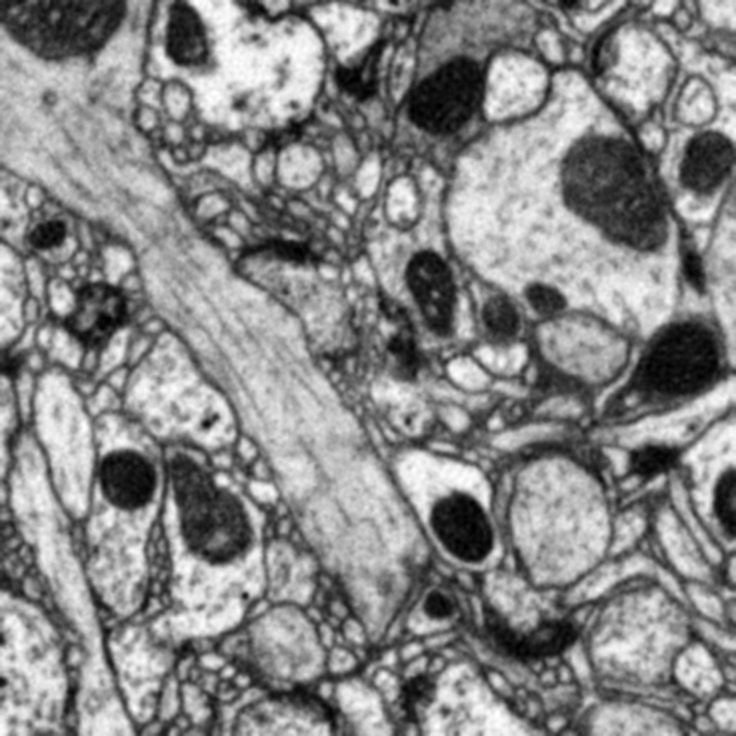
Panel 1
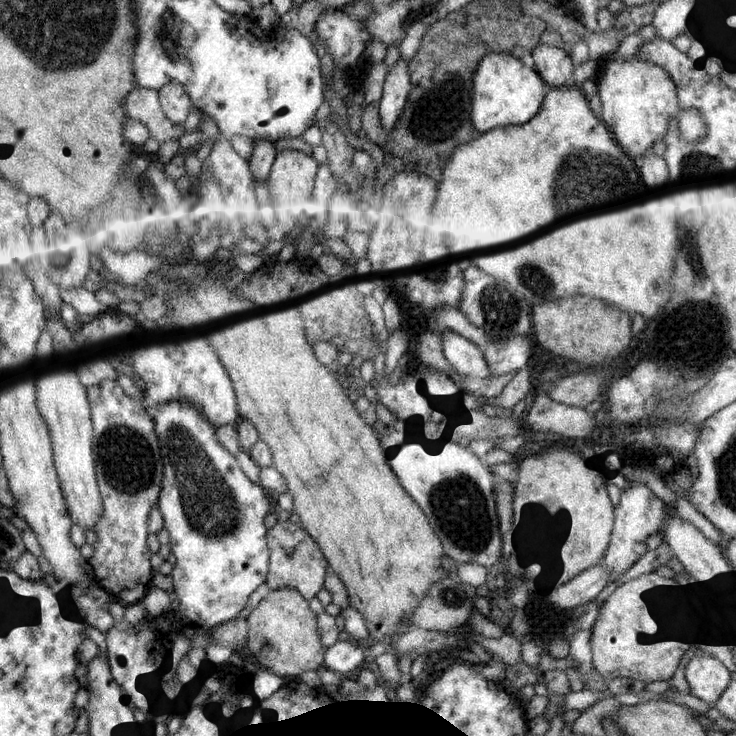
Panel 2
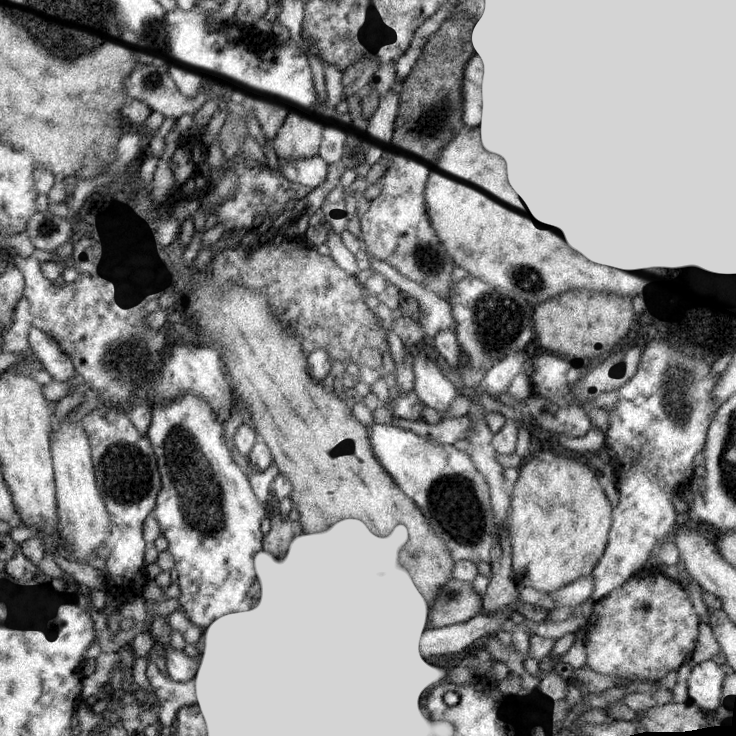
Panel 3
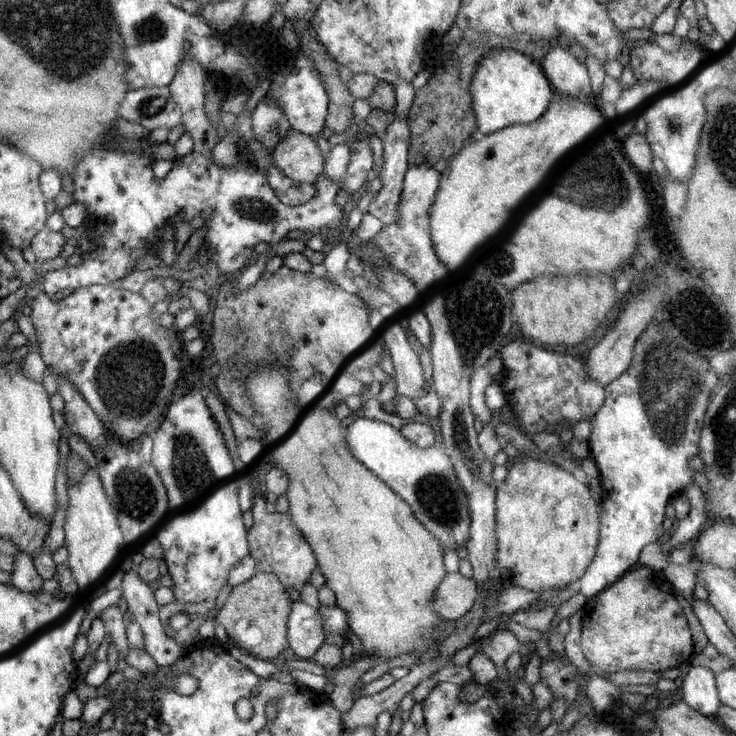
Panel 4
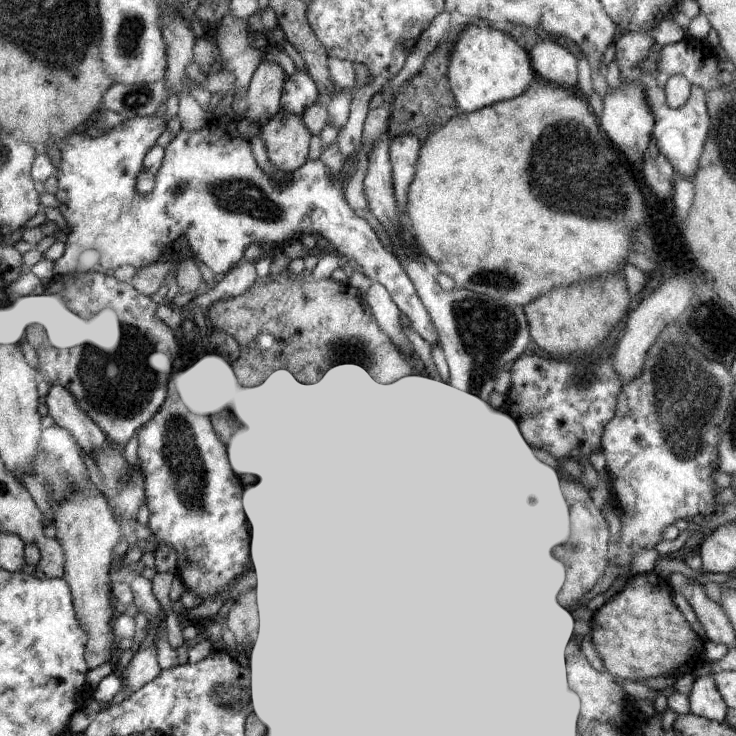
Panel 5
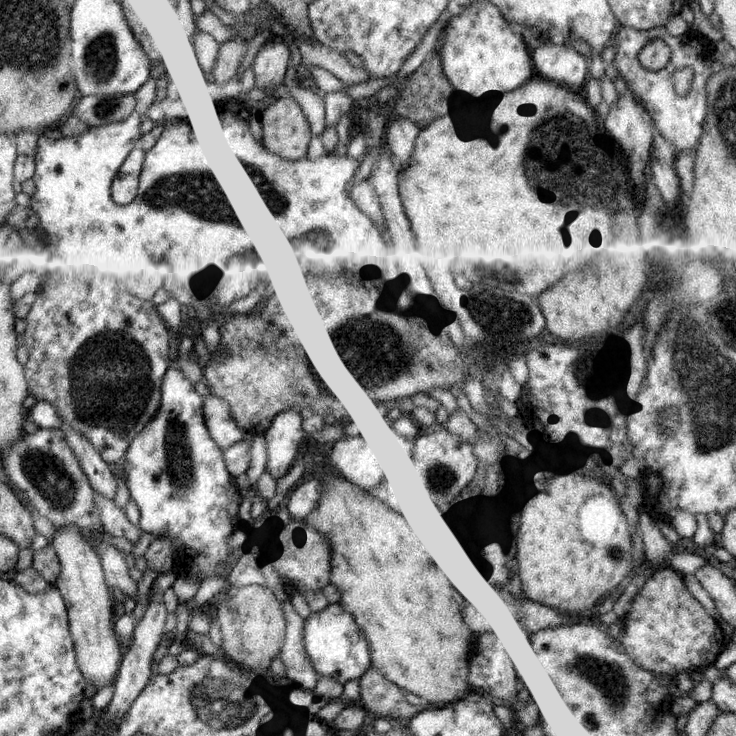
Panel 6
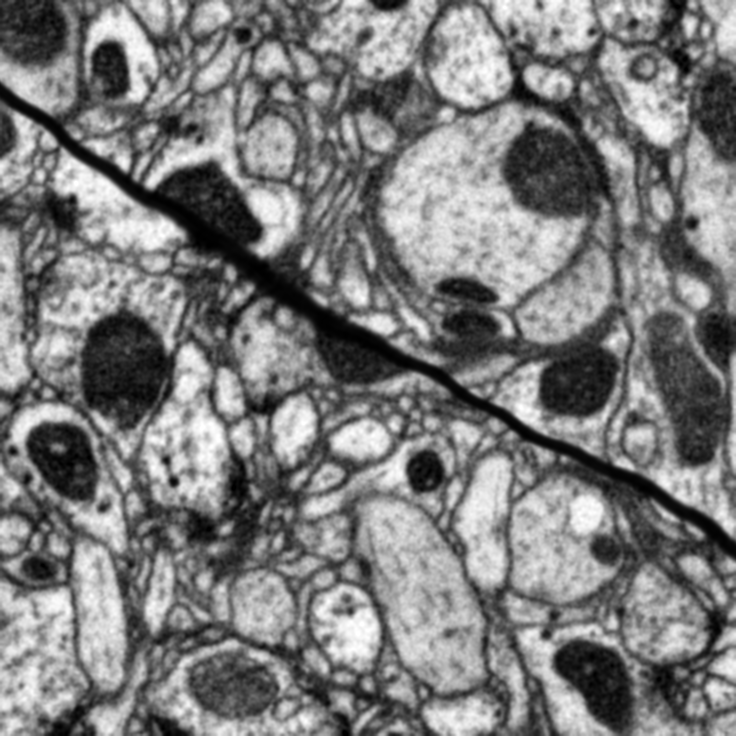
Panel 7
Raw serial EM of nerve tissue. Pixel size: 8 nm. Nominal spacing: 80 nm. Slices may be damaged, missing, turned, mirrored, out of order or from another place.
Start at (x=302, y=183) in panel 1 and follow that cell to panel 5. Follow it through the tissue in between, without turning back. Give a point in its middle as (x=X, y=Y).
(x=286, y=140)

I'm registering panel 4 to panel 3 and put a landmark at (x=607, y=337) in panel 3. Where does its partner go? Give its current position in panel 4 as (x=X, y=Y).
(x=589, y=334)

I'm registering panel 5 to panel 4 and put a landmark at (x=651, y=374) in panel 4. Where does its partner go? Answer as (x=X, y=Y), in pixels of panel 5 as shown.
(x=661, y=387)

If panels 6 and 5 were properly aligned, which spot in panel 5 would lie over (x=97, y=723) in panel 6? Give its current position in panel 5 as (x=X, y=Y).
(x=100, y=718)

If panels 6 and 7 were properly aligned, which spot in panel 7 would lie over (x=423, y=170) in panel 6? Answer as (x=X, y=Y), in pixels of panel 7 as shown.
(x=414, y=186)

